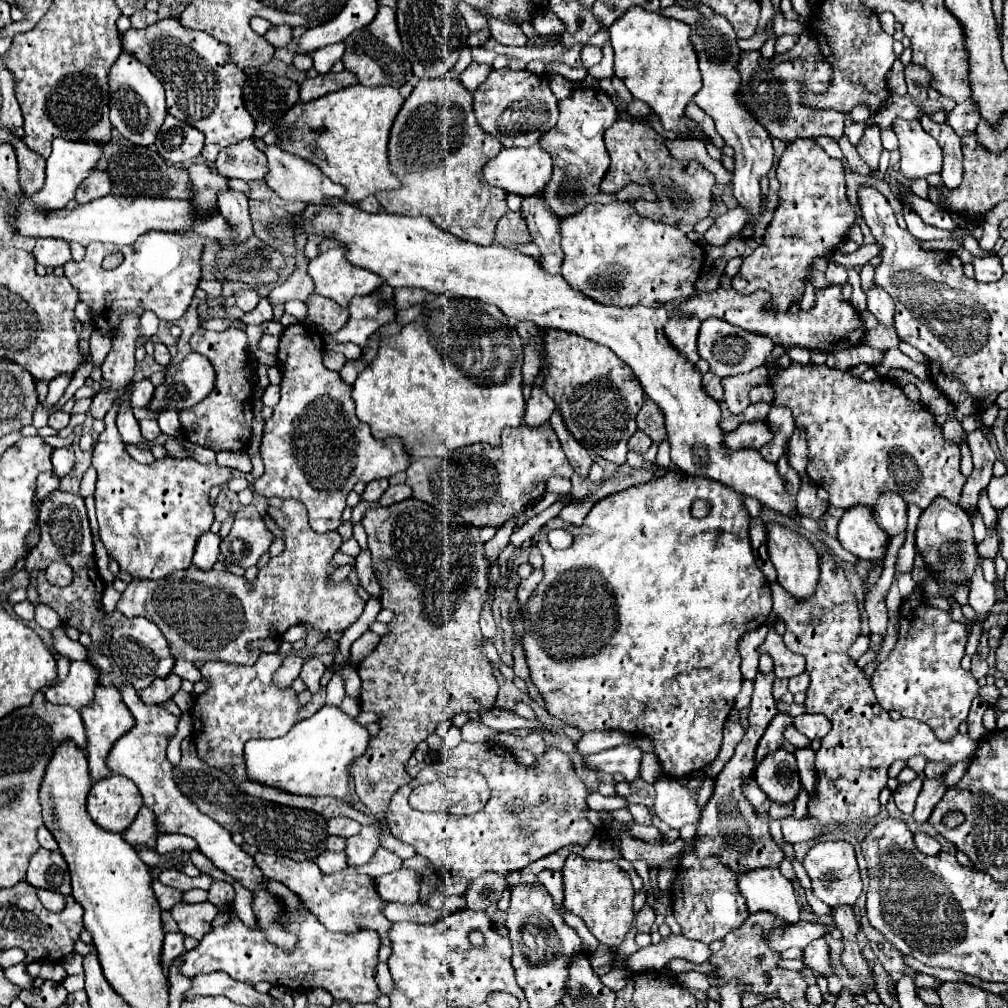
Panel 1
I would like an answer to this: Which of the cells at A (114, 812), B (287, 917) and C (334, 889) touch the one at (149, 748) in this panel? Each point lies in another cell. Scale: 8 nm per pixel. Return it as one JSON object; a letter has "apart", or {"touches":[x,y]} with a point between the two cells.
{"A":{"touches":[134,783]},"B":{"touches":[282,929]},"C":{"touches":[259,869]}}

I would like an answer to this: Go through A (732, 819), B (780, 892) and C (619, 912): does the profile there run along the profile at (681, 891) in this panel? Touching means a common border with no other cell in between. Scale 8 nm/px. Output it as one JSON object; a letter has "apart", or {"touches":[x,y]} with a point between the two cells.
{"A":{"touches":[721,861]},"B":{"touches":[742,894]},"C":"apart"}

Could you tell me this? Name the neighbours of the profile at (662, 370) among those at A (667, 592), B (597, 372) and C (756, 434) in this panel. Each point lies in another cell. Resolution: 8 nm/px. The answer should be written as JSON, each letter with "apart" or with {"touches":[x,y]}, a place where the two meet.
{"A":{"touches":[709,478]},"B":{"touches":[605,348]},"C":{"touches":[732,450]}}

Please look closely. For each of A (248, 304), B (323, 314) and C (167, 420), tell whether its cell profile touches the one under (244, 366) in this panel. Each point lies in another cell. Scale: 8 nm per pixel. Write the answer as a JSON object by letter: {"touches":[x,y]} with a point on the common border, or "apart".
{"A":"apart","B":"apart","C":{"touches":[180,423]}}

